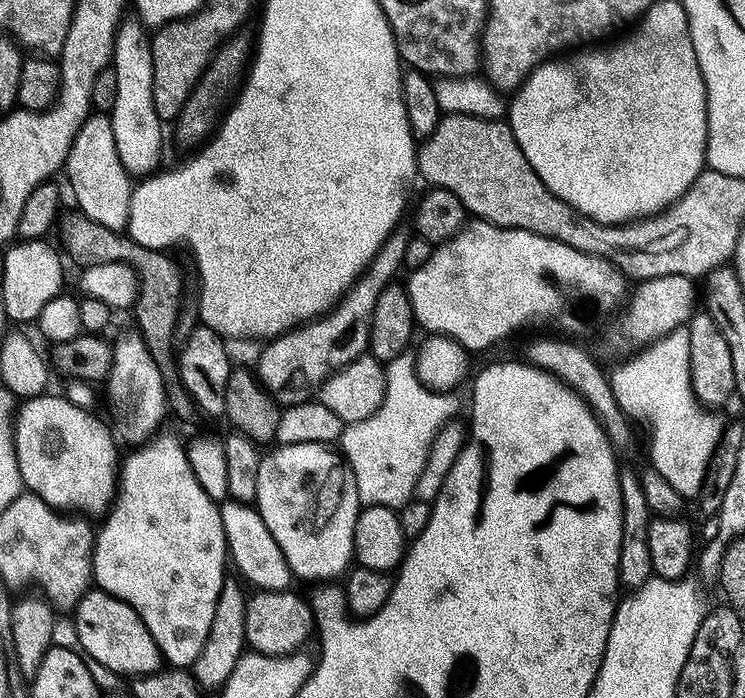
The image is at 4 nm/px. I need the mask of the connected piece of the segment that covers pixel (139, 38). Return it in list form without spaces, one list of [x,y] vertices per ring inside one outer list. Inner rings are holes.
[[[136,18],[125,19],[116,31],[116,41],[112,51],[111,67],[116,70],[118,78],[118,98],[114,98],[114,106],[110,113],[114,142],[118,146],[118,158],[122,158],[122,166],[133,177],[144,178],[157,171],[156,163],[160,160],[160,128],[162,121],[154,110],[154,66],[152,65],[152,41],[145,25]]]

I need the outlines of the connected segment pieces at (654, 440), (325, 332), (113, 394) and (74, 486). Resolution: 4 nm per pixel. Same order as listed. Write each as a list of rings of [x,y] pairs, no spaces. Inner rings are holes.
[[[678,327],[673,332],[653,341],[647,347],[641,347],[635,353],[633,360],[620,364],[611,369],[610,379],[614,398],[620,402],[629,417],[645,416],[652,427],[652,437],[648,440],[648,456],[651,467],[656,468],[658,474],[666,478],[683,498],[699,497],[700,487],[706,478],[706,470],[710,466],[710,458],[718,446],[720,436],[724,433],[725,421],[716,417],[715,411],[709,410],[696,399],[690,378],[690,334],[687,327]]]
[[[394,230],[382,242],[376,257],[348,287],[344,297],[332,307],[331,312],[317,316],[315,320],[310,320],[299,328],[274,336],[261,347],[264,349],[256,364],[254,363],[254,371],[264,389],[276,397],[277,404],[287,406],[313,399],[333,374],[368,352],[374,306],[378,303],[382,290],[386,290],[386,286],[397,279],[396,271],[404,268],[404,255],[410,236],[409,233],[400,231]]]
[[[121,331],[111,341],[111,345],[112,365],[108,371],[106,387],[108,404],[112,407],[113,418],[116,419],[114,428],[121,441],[124,439],[128,446],[139,446],[161,431],[160,423],[164,420],[164,412],[166,416],[164,379],[139,332]]]
[[[64,394],[52,395],[27,397],[14,416],[12,444],[16,448],[16,461],[23,487],[42,498],[51,508],[59,508],[65,514],[103,517],[112,507],[118,487],[117,441],[113,429],[109,425],[108,429],[98,417],[91,416],[93,413],[89,409],[79,408]]]

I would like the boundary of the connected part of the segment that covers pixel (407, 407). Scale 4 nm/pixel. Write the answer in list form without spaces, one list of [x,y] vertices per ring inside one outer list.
[[[411,351],[387,361],[384,377],[386,394],[382,406],[370,418],[347,425],[338,444],[348,469],[354,474],[361,505],[398,510],[415,497],[416,483],[426,466],[434,438],[455,417],[452,415],[456,412],[456,400],[451,391],[436,392],[422,383]]]

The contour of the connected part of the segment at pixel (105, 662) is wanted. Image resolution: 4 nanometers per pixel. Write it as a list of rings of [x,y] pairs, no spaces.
[[[89,590],[76,604],[75,616],[76,640],[89,661],[97,660],[102,667],[121,672],[127,678],[161,671],[162,657],[150,630],[146,630],[146,622],[142,622],[139,614],[125,600],[119,600],[109,592]]]

